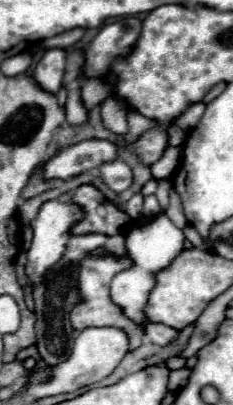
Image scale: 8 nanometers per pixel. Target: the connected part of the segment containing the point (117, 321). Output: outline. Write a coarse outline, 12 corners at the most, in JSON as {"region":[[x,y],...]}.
{"region":[[85,258],[79,288],[85,304],[73,308],[73,326],[117,326],[129,332],[133,322],[109,300],[109,282],[129,260]]}

